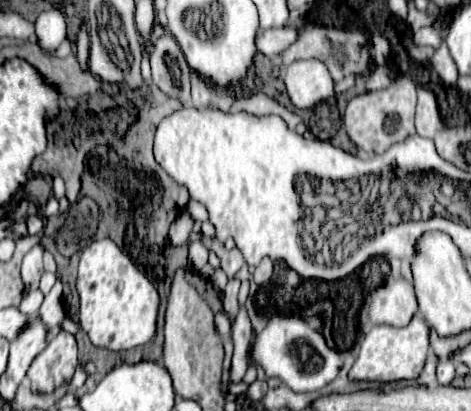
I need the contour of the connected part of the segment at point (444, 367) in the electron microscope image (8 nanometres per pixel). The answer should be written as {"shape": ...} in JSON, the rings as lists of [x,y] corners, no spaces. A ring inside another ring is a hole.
{"shape":[[[440,361],[438,363],[438,383],[440,385],[450,385],[450,381],[454,379],[454,363],[448,361]]]}

